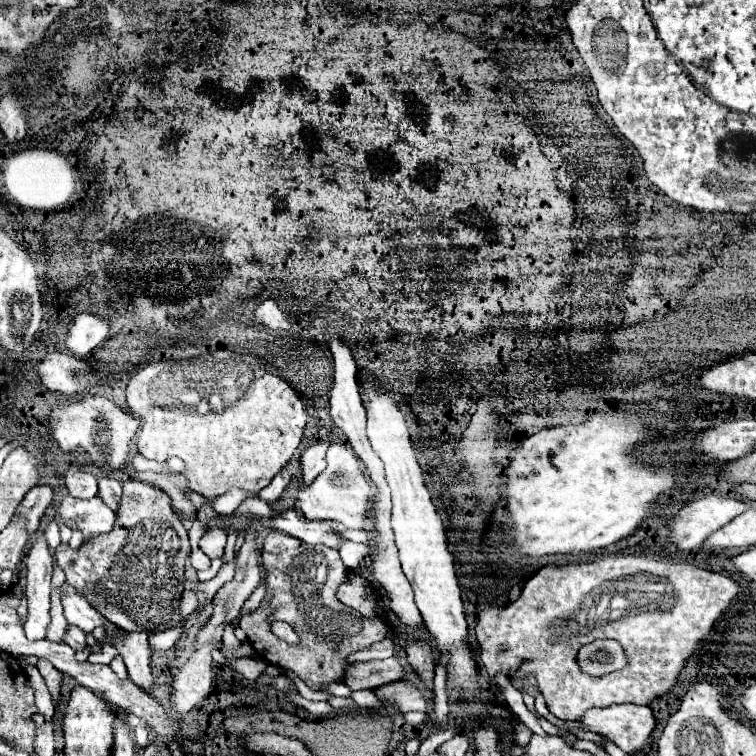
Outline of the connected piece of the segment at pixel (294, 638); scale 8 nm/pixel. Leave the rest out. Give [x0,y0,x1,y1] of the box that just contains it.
[272,623,298,643]

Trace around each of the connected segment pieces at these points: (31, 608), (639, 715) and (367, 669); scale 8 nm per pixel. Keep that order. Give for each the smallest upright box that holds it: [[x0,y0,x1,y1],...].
[[24,535,52,641],[578,705,656,753],[344,657,404,691]]

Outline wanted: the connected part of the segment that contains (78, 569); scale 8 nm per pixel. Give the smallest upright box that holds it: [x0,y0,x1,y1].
[56,479,190,633]

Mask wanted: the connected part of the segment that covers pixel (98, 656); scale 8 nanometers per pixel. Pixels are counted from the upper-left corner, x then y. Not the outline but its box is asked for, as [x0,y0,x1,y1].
[87,643,120,665]

